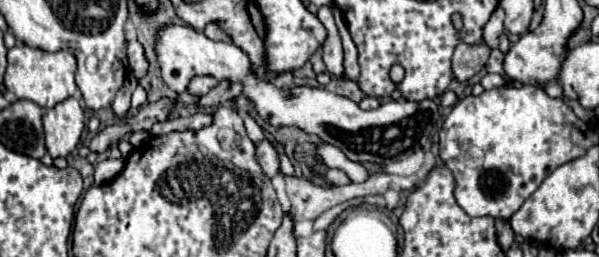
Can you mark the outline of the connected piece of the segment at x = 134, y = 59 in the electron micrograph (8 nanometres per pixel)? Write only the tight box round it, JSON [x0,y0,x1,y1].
[126,37,146,79]

